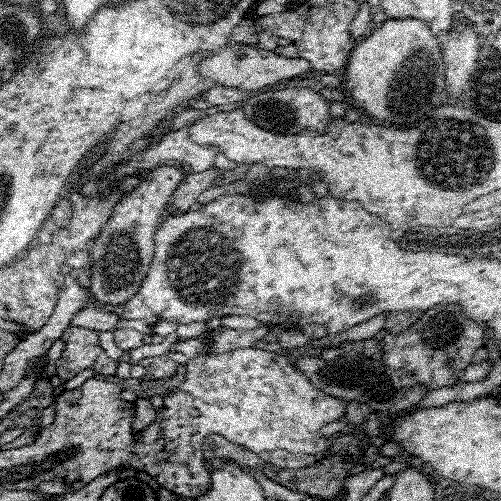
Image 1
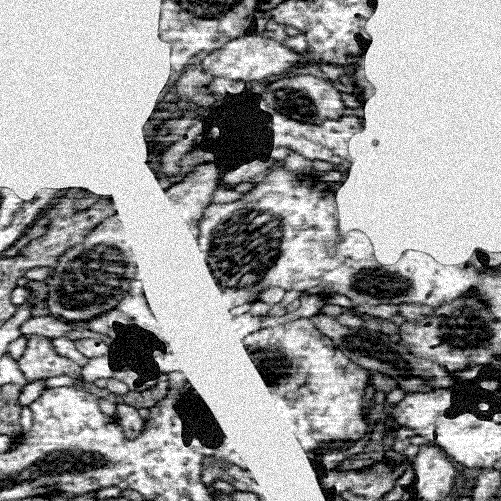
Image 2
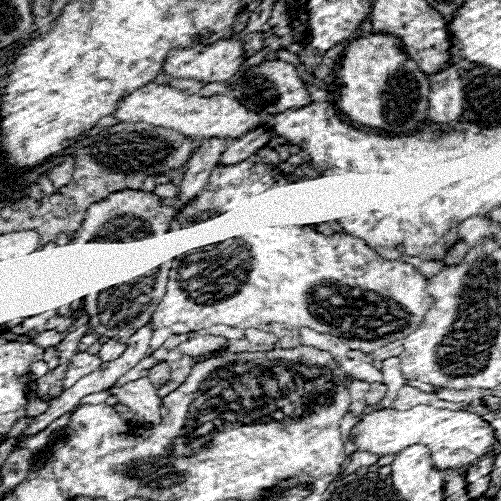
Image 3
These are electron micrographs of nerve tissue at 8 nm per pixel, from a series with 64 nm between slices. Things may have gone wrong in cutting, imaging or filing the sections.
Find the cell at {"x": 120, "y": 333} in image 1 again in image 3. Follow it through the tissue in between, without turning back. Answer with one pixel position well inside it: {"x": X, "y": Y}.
{"x": 111, "y": 351}

